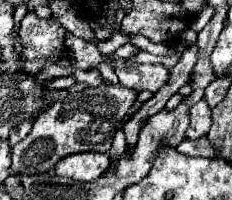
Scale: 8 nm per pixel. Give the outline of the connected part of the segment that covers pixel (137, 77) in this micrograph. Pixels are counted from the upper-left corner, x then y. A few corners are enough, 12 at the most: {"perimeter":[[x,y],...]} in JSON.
{"perimeter":[[116,65],[124,87],[156,93],[168,81],[162,65]]}

